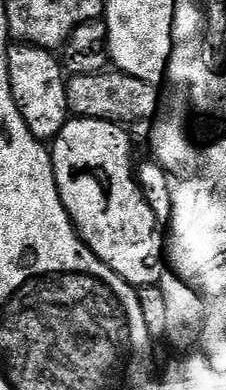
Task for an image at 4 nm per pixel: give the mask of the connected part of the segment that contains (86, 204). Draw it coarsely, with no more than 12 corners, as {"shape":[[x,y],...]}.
{"shape":[[114,121],[51,138],[58,195],[123,281],[153,280],[166,241]]}

